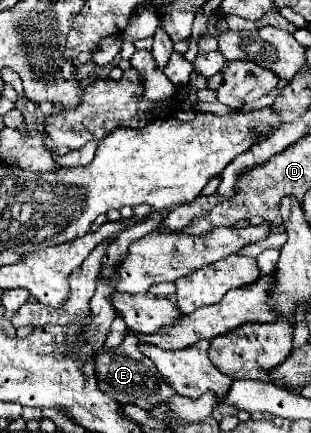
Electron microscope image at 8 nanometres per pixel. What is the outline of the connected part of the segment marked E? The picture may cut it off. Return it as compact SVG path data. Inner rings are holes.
M127 331L123 337L123 343L115 349L103 345L103 349L93 359L95 359L95 377L99 383L99 389L105 395L113 397L123 407L137 405L141 409L153 409L155 405L175 395L175 391L163 381L155 363L137 351L137 335L133 331Z

